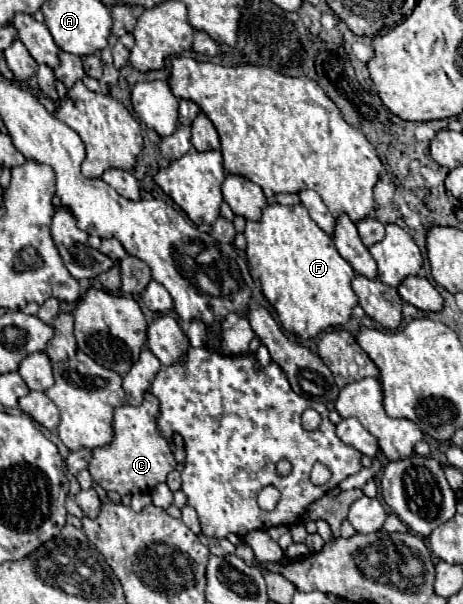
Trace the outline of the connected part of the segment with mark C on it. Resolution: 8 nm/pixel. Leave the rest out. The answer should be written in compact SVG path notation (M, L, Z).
M145 393L141 405L121 405L113 413L113 439L111 443L93 449L93 457L89 461L89 473L93 481L97 481L105 491L117 491L119 495L131 493L149 493L157 483L163 483L167 473L177 467L169 443L157 433L157 415L159 401Z

